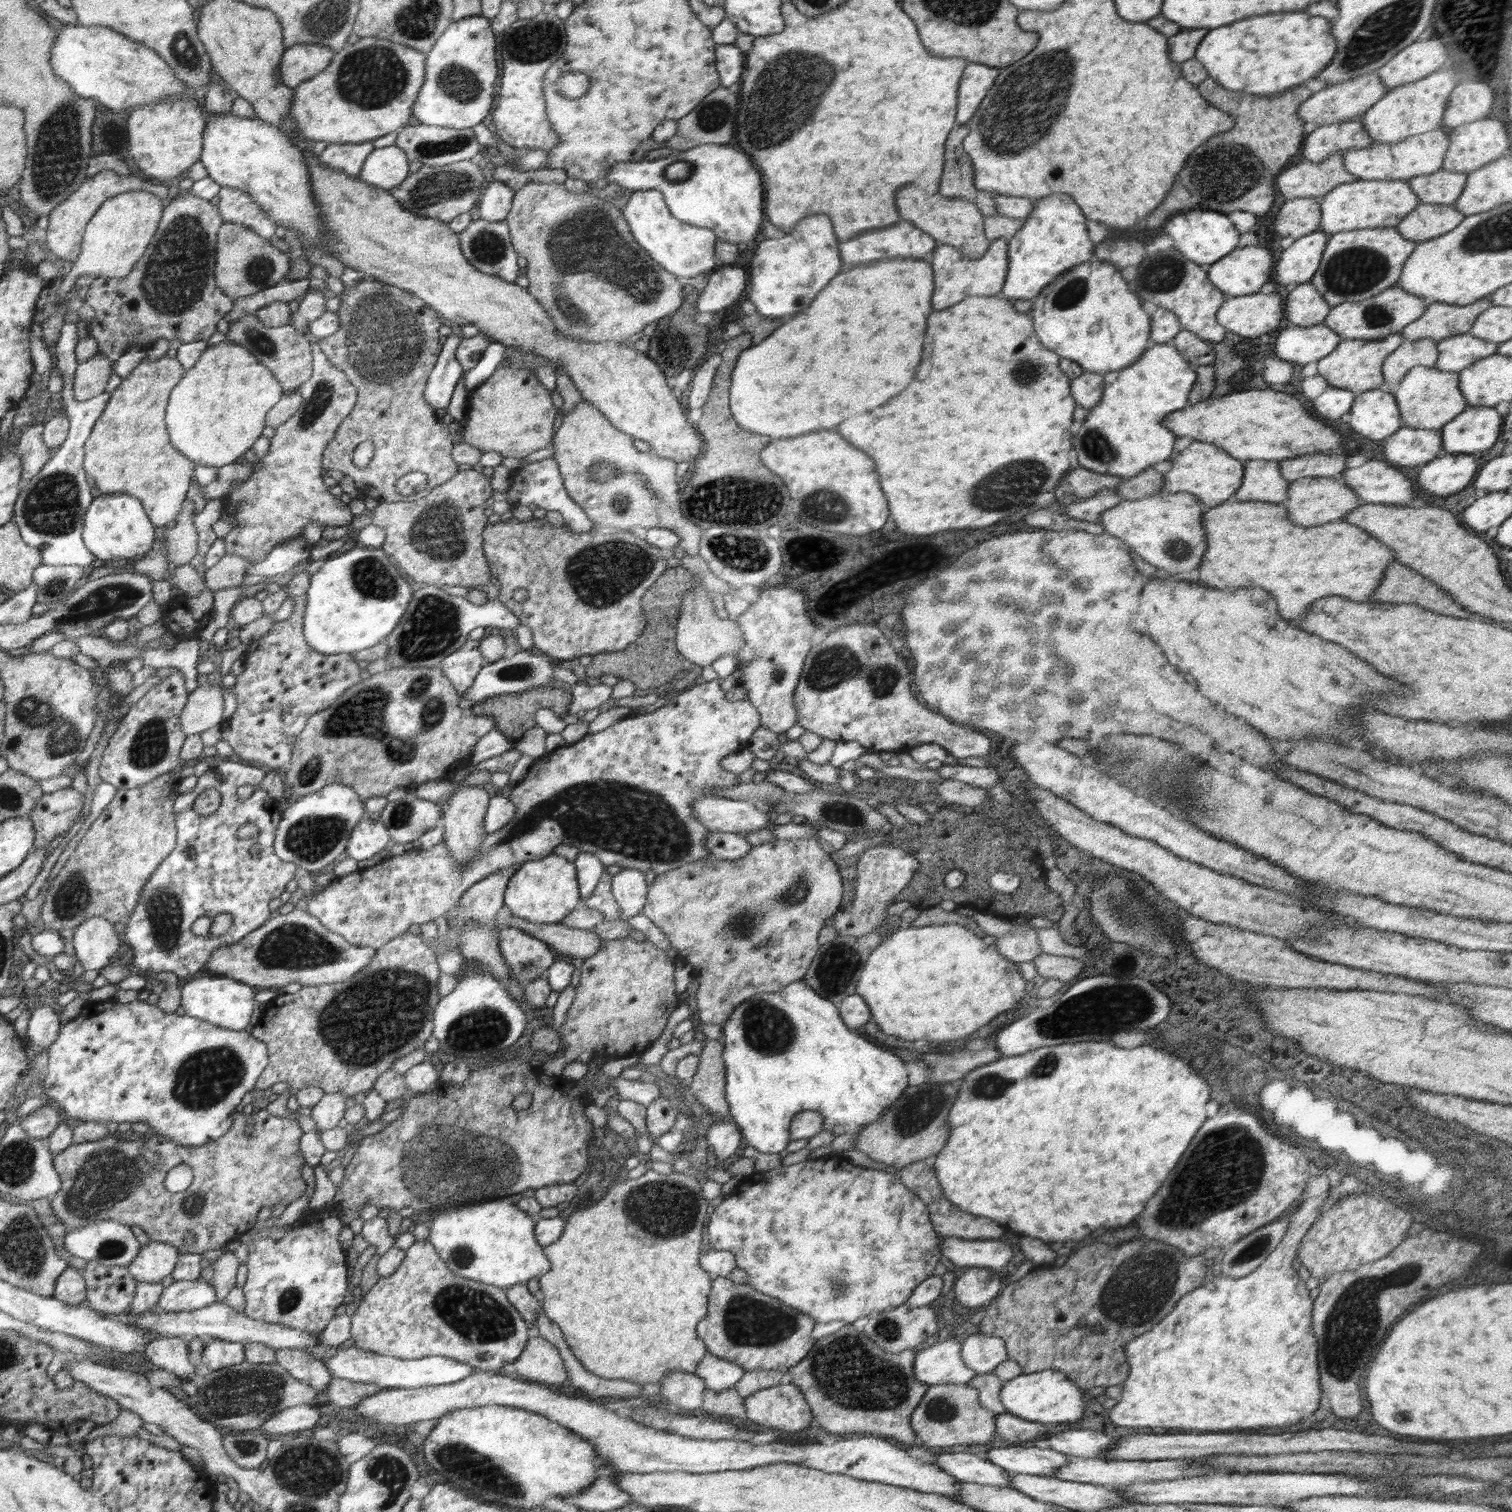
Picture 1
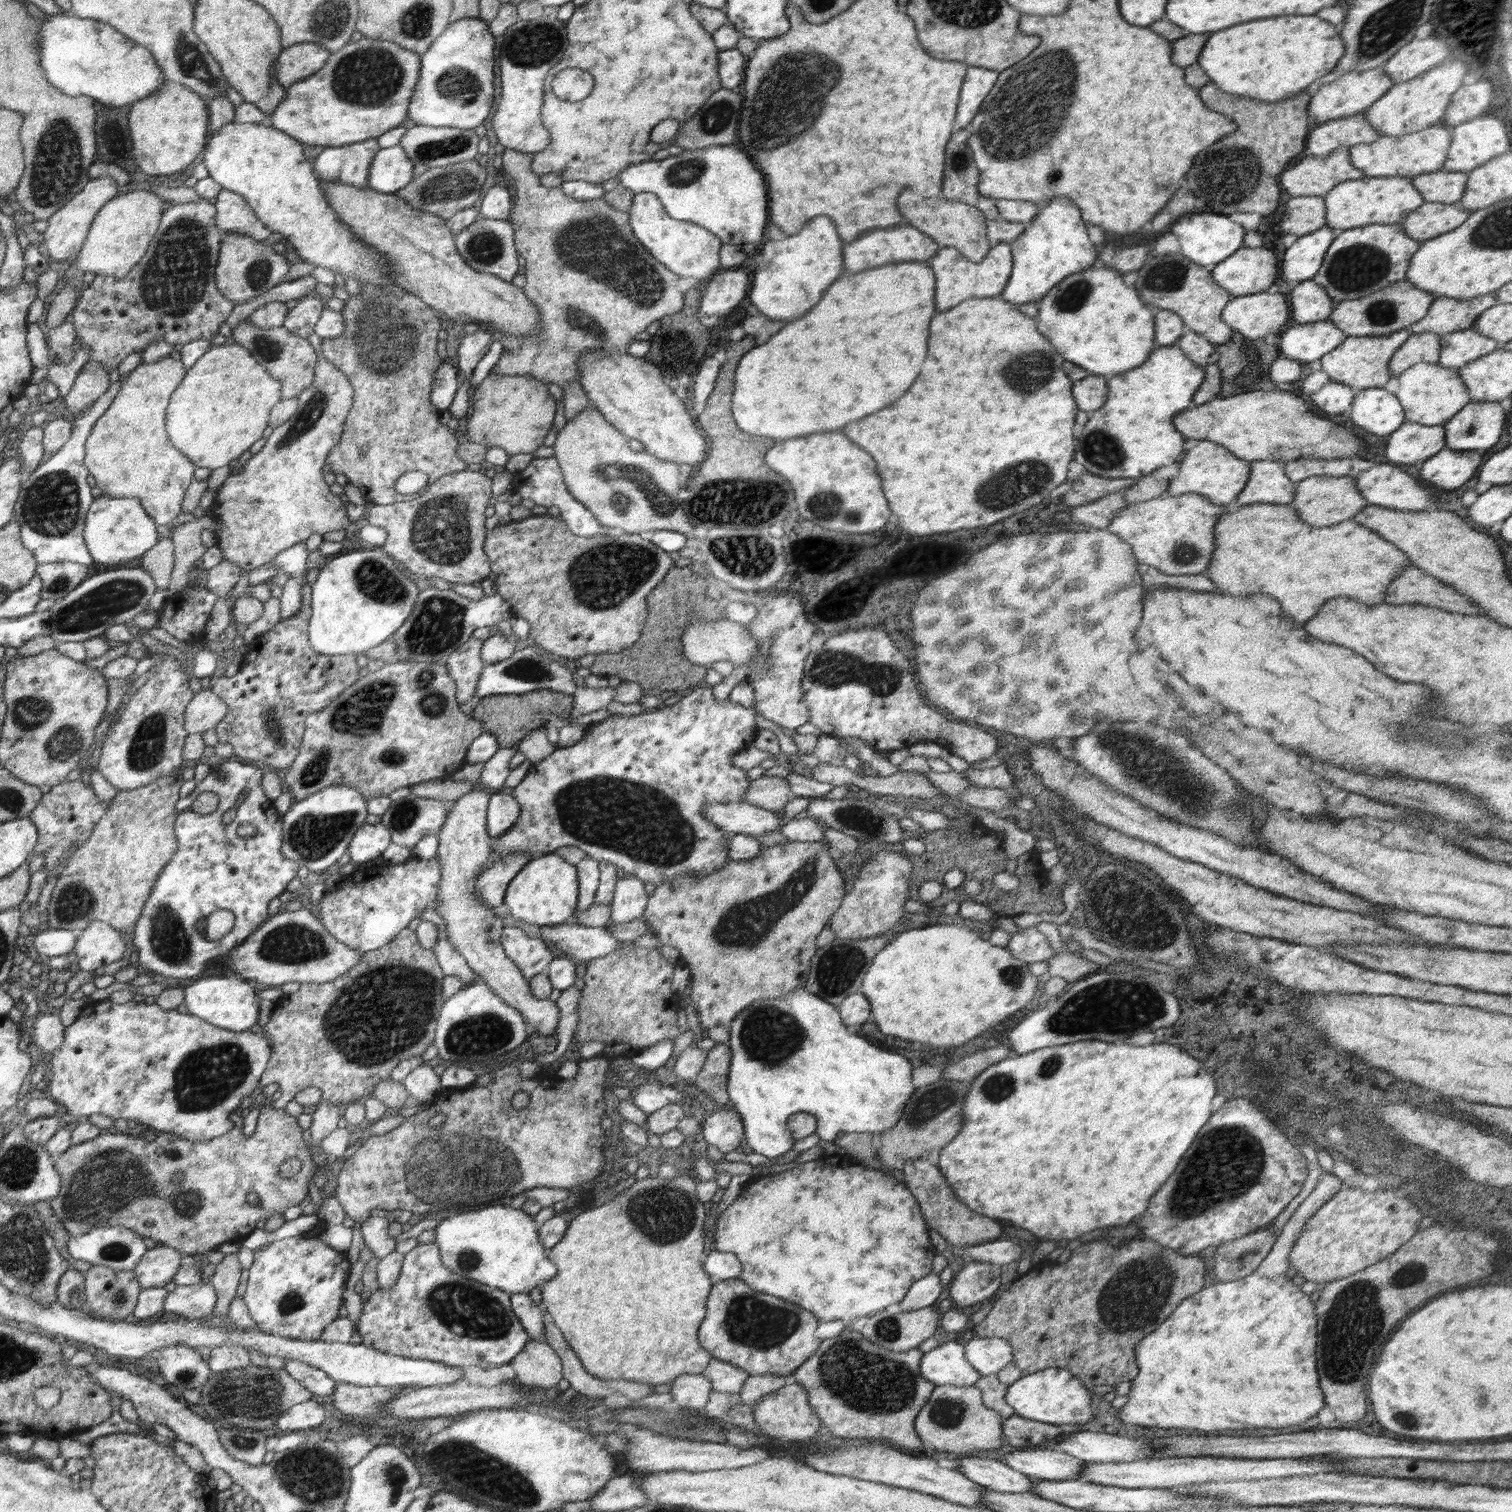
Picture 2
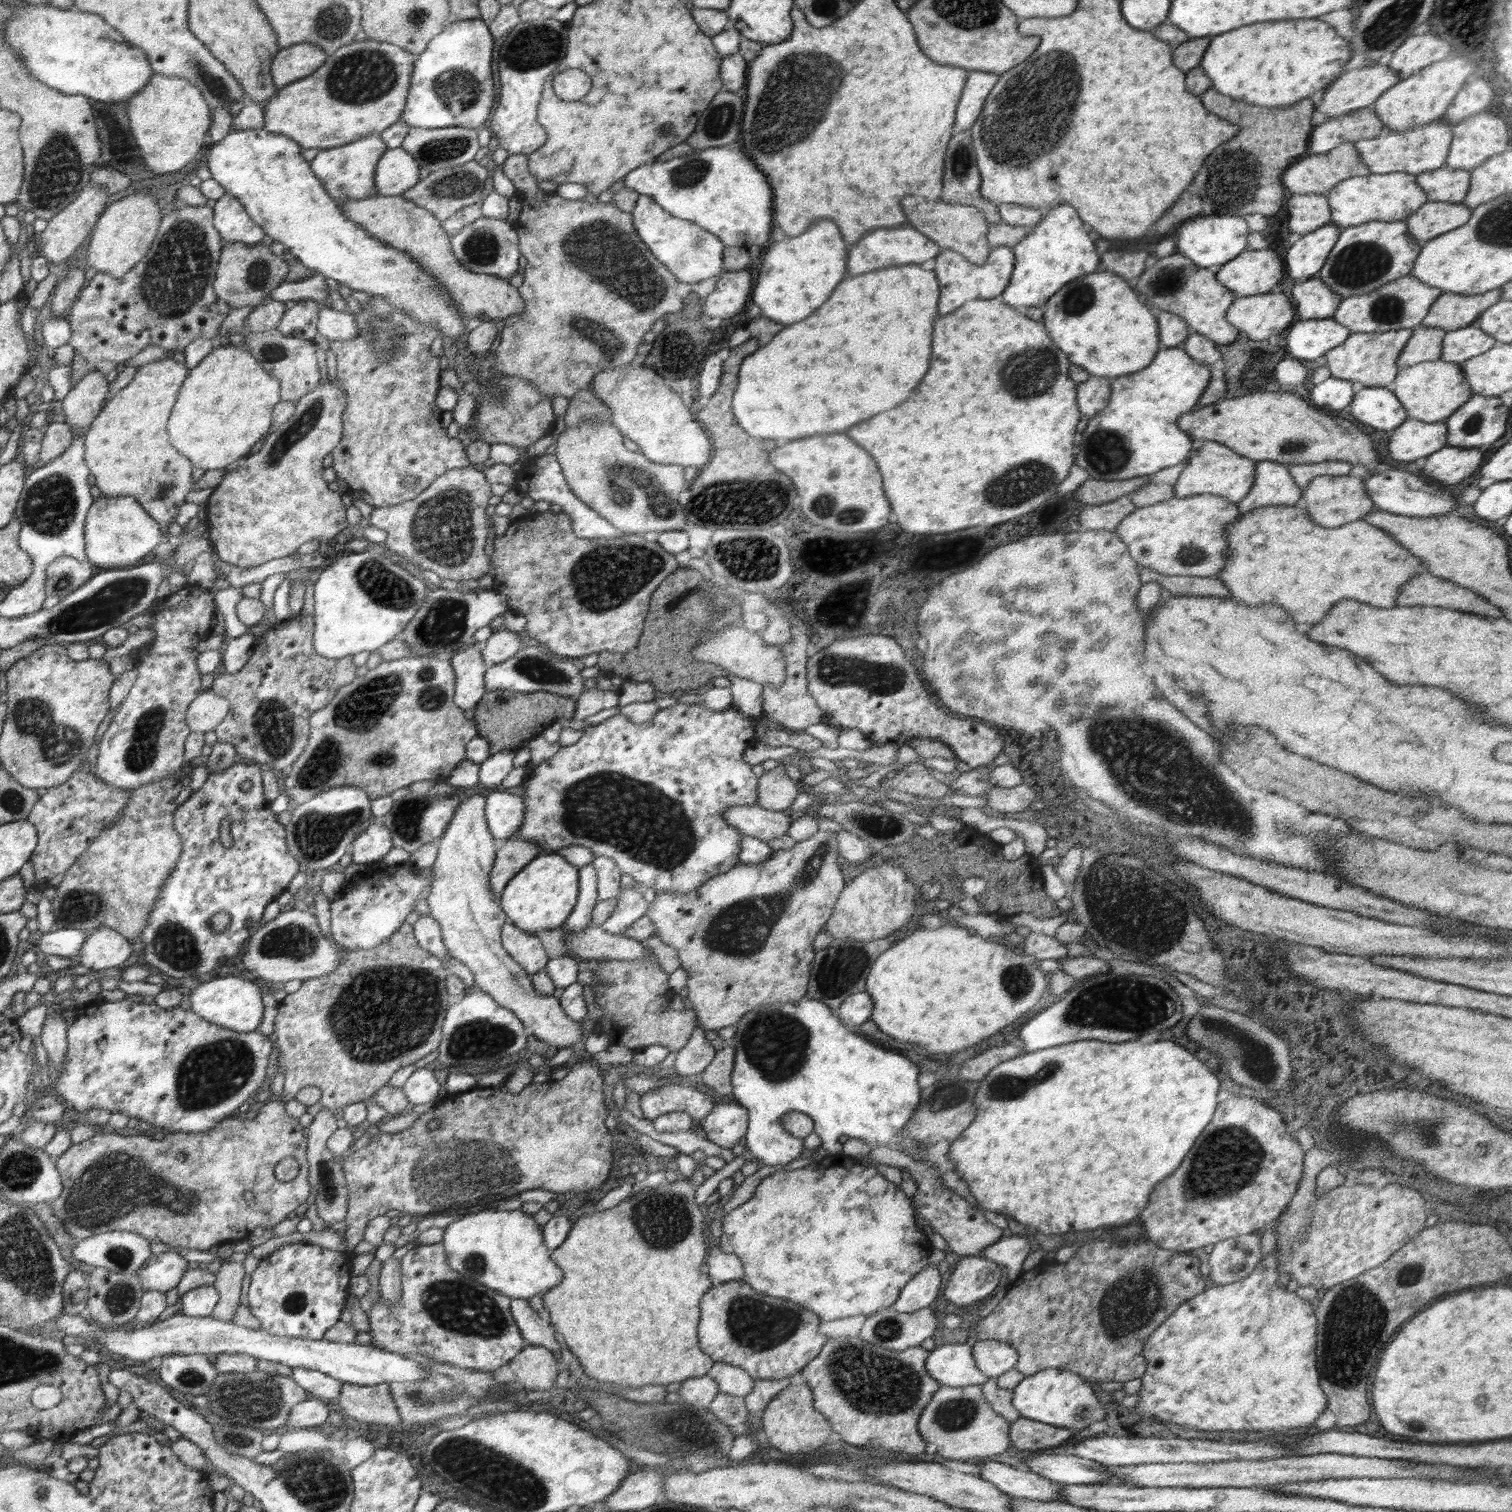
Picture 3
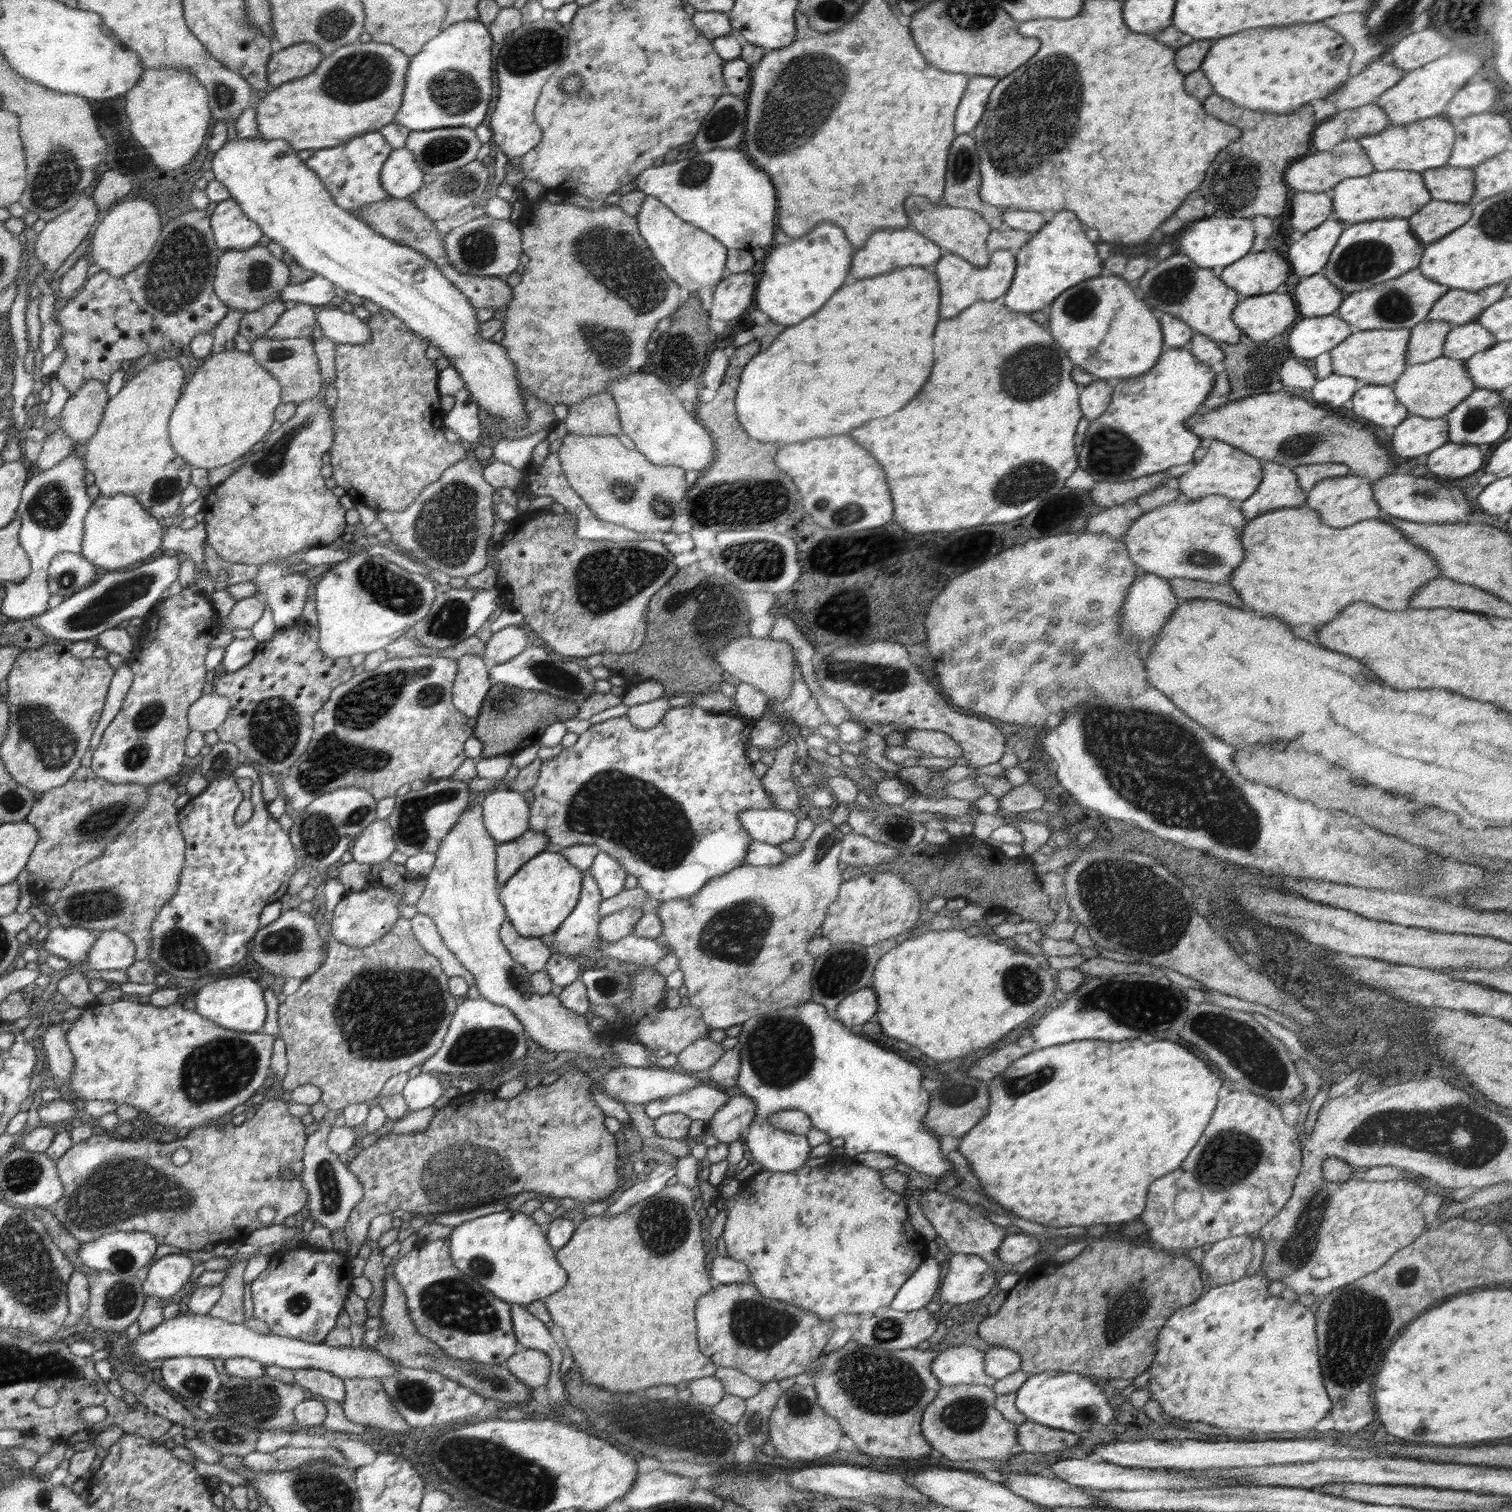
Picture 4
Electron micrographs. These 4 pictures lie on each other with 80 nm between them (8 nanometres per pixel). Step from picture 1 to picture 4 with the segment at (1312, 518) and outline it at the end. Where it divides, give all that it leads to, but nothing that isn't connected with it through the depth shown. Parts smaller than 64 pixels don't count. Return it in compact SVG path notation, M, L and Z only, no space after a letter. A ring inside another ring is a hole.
M1346 475L1332 479L1320 480L1303 502L1303 506L1313 508L1321 521L1332 528L1346 528L1361 520L1380 518L1380 509L1372 493L1372 480L1358 475Z

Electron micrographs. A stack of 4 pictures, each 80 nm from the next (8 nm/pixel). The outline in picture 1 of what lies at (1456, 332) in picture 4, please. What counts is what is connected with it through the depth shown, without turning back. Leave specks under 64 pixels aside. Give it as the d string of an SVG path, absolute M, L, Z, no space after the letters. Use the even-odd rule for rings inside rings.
M1469 332L1450 336L1437 342L1438 361L1435 368L1442 372L1460 373L1477 361L1497 354L1498 344L1484 341Z

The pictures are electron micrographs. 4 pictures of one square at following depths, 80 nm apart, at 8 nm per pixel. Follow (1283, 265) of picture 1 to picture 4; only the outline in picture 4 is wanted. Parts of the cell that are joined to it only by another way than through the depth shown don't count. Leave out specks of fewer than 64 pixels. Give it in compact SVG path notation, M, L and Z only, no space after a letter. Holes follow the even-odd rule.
M1331 217L1304 233L1288 250L1292 272L1301 278L1321 272L1344 229L1342 221Z

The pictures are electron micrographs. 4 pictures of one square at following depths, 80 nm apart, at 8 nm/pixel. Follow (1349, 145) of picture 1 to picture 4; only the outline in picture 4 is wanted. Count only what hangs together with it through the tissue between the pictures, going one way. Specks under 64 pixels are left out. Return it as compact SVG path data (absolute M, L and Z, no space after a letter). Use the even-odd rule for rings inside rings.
M1375 103L1343 110L1318 123L1311 140L1312 150L1331 151L1343 140L1378 134L1388 126L1388 117Z

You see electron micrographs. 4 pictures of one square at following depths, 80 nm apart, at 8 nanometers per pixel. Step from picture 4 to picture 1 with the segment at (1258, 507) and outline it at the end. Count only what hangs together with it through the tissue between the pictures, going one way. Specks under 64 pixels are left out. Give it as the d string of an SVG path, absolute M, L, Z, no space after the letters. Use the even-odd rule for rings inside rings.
M1247 460L1244 463L1244 478L1232 500L1238 503L1260 501L1282 503L1288 498L1290 482L1283 478L1279 461Z

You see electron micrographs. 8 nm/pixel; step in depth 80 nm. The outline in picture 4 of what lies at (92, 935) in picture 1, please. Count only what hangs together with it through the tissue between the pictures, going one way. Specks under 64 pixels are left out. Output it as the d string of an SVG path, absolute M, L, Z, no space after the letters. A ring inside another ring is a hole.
M101 931L96 939L96 948L91 949L92 952L87 952L88 958L84 963L84 967L90 970L126 971L136 962L135 941L120 931Z

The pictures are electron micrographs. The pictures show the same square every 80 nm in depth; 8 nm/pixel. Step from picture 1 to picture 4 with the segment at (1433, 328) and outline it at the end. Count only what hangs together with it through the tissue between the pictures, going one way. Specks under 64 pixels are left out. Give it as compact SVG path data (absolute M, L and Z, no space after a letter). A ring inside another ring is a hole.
M1503 281L1482 290L1448 289L1427 314L1427 320L1445 320L1453 326L1460 326L1476 320L1485 308L1492 306L1505 296L1508 281Z

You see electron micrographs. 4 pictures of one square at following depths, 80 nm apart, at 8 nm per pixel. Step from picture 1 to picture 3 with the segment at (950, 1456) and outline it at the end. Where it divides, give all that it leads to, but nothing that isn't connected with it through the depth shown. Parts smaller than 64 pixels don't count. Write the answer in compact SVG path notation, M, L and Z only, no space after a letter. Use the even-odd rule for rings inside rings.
M986 1462L976 1464L980 1467L980 1478L993 1484L998 1490L1012 1497L1022 1497L1042 1502L1062 1501L1059 1494L1064 1484L1053 1482L1035 1472L1024 1472L1001 1462Z

